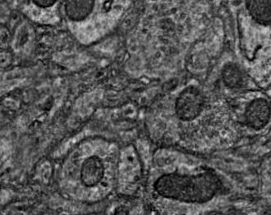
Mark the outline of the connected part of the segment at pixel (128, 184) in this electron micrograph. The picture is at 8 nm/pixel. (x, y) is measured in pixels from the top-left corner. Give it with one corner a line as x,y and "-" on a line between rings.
133,143
120,148
114,195
135,196
140,190
142,163

